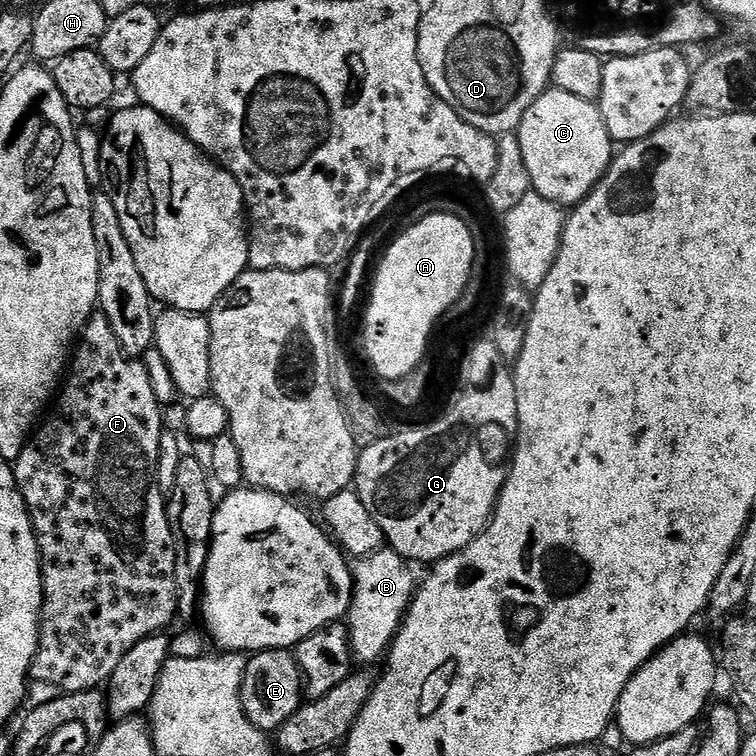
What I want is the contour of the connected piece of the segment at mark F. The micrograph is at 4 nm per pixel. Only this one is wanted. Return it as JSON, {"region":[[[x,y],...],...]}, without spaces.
{"region":[[[93,314],[87,326],[84,327],[70,360],[70,371],[59,389],[58,399],[54,404],[55,408],[56,413],[52,417],[49,415],[35,429],[34,435],[25,444],[22,454],[14,461],[14,471],[16,485],[26,502],[32,519],[32,528],[36,532],[36,541],[40,551],[42,586],[44,587],[44,605],[40,611],[40,641],[38,650],[34,654],[30,676],[32,680],[38,682],[51,682],[53,686],[60,688],[61,693],[66,693],[81,692],[107,685],[108,679],[114,674],[114,669],[118,667],[118,662],[126,658],[127,652],[134,650],[134,646],[138,646],[138,642],[142,642],[144,638],[150,638],[168,630],[164,628],[171,626],[172,619],[174,621],[177,619],[176,579],[174,578],[176,539],[172,537],[172,527],[168,521],[166,496],[161,492],[160,483],[156,477],[160,457],[162,405],[155,397],[147,366],[139,359],[126,355],[110,322],[103,314]]]}

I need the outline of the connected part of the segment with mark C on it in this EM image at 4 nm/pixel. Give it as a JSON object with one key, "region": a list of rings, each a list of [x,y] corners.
{"region":[[[549,90],[541,94],[526,110],[522,118],[518,135],[521,142],[522,156],[532,183],[531,191],[559,206],[575,206],[596,190],[598,182],[604,179],[614,159],[614,142],[606,130],[606,122],[602,118],[599,107],[591,100],[574,98],[574,94],[566,94],[559,90]]]}

